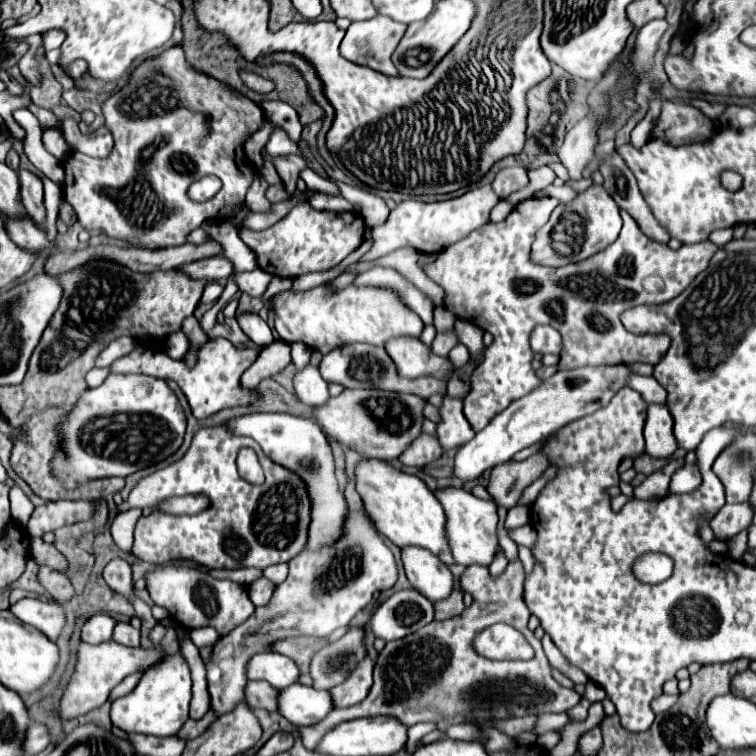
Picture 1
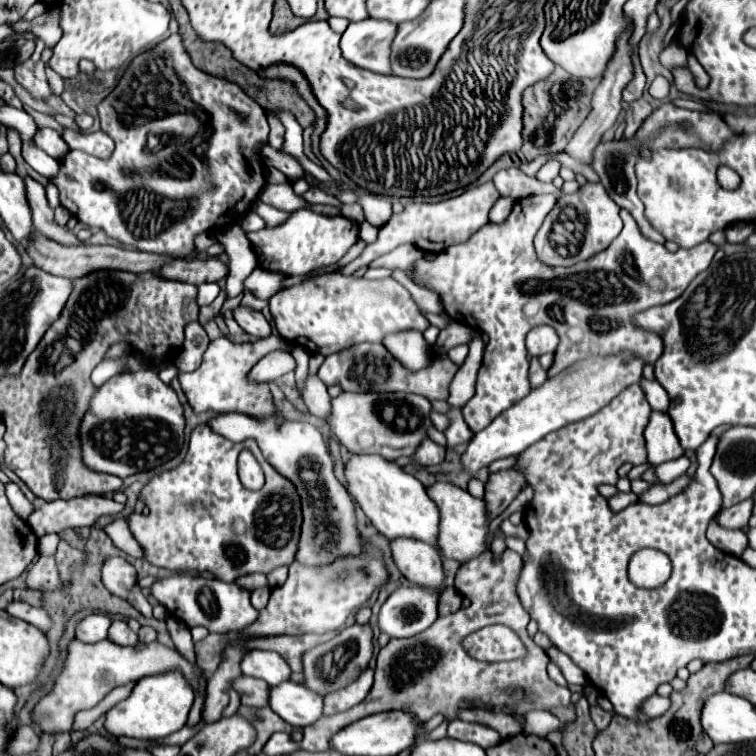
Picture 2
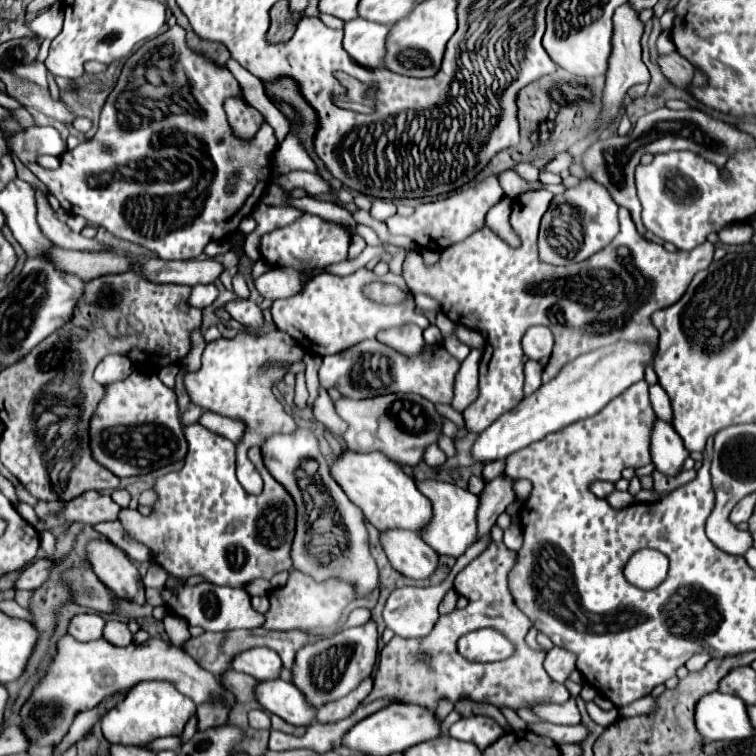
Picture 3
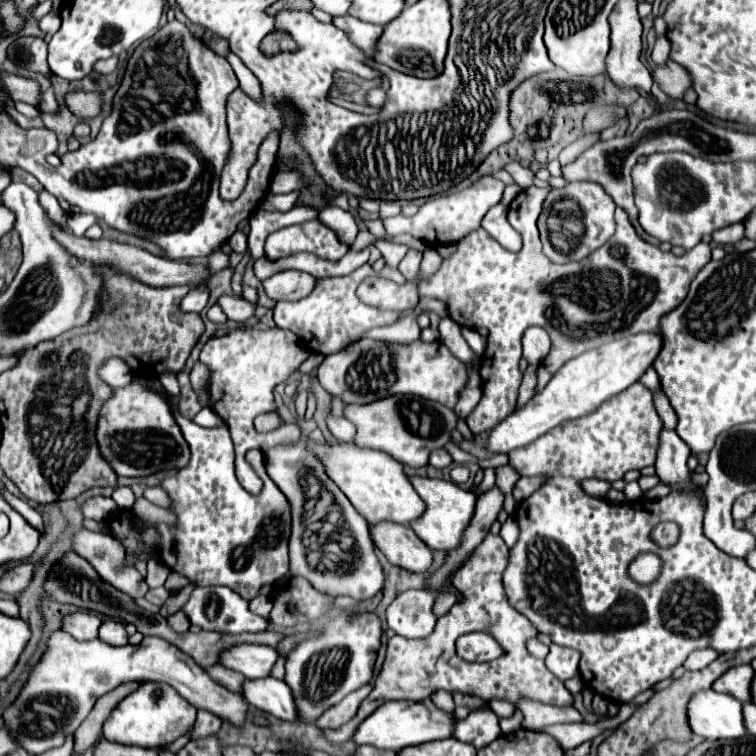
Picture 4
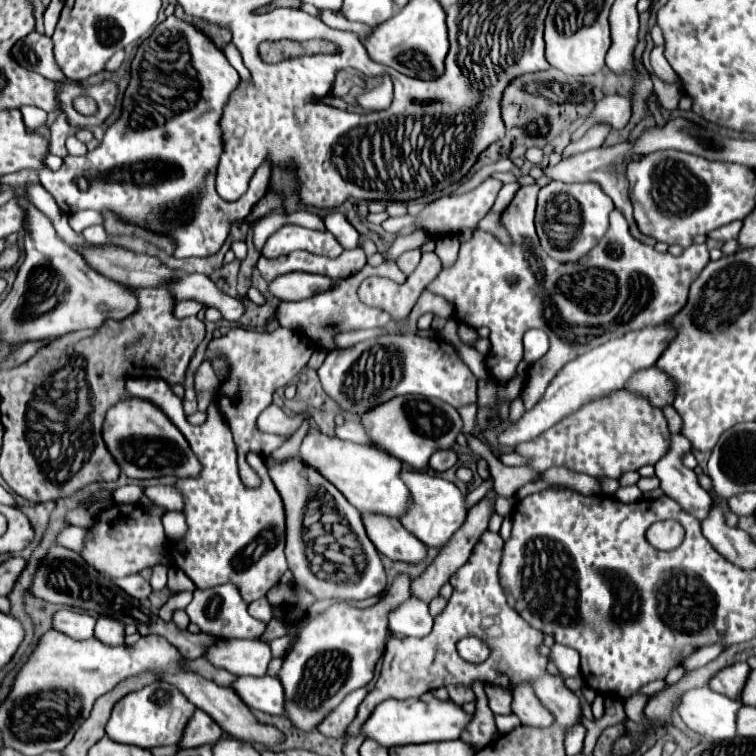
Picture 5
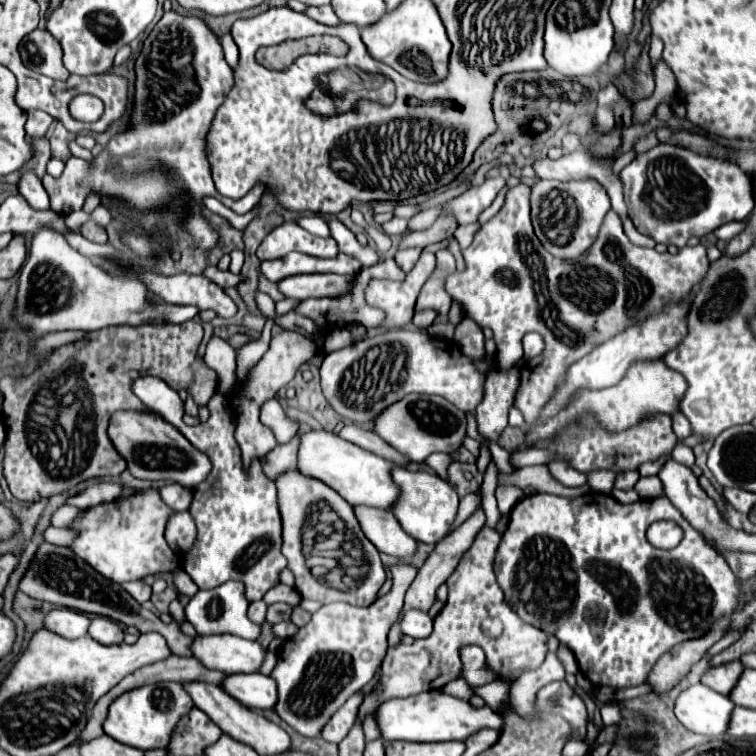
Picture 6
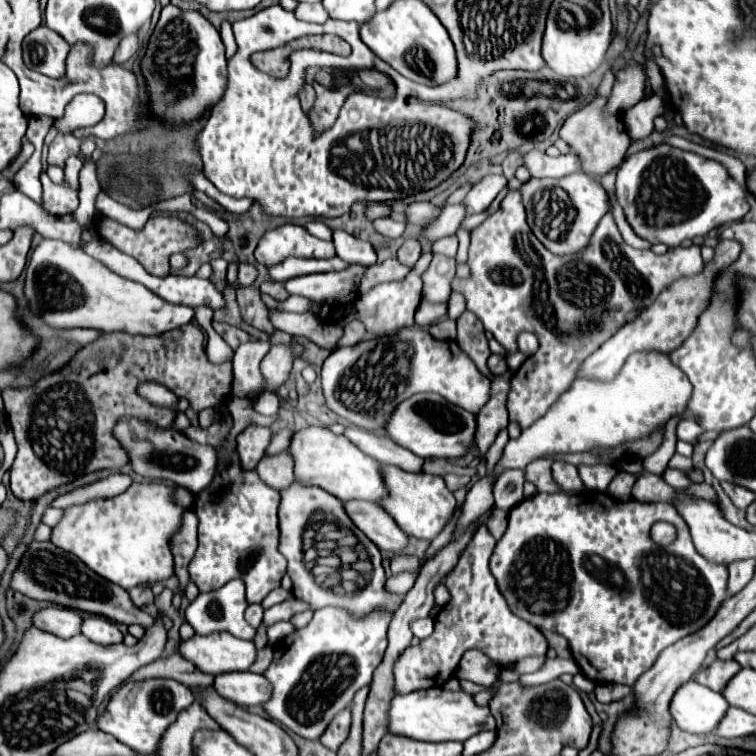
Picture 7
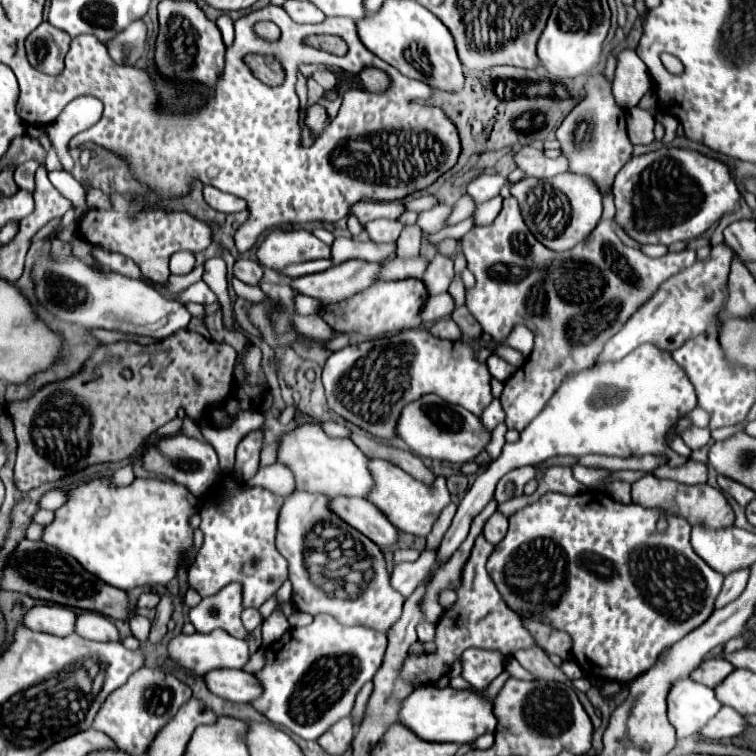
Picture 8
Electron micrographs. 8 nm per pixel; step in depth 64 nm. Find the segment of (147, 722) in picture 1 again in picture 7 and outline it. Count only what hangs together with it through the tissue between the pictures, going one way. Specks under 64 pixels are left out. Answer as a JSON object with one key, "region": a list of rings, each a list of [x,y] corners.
{"region":[[[146,680],[142,684],[126,684],[112,696],[104,716],[96,722],[102,732],[112,734],[118,742],[128,744],[138,754],[152,754],[158,750],[160,740],[178,714],[194,702],[194,694],[188,686],[176,684],[176,680]]]}

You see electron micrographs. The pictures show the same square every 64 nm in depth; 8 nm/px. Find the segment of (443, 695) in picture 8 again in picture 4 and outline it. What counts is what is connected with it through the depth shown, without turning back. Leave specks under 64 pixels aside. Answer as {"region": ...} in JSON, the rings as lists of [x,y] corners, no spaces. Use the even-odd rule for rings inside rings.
{"region":[[[432,700],[426,702],[388,702],[382,704],[372,716],[368,716],[358,730],[354,732],[352,740],[356,746],[368,744],[374,746],[378,750],[394,750],[400,752],[406,746],[416,746],[416,744],[424,744],[424,742],[432,742],[432,740],[442,740],[452,736],[452,728],[454,728],[454,718],[452,714],[446,714],[442,710],[438,710],[434,706]],[[516,709],[512,718],[502,718],[502,720],[500,720],[500,728],[502,728],[502,732],[504,732],[504,734],[510,734],[510,732],[515,732],[520,728],[522,720],[522,713]]]}

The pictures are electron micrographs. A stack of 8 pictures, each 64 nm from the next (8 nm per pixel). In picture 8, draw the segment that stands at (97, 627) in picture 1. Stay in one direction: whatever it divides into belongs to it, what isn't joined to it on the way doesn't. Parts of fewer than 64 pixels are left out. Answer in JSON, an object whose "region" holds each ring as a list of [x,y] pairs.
{"region":[[[42,604],[42,606],[34,606],[24,616],[24,624],[36,632],[70,636],[74,634],[74,626],[76,626],[76,612],[56,604]]]}

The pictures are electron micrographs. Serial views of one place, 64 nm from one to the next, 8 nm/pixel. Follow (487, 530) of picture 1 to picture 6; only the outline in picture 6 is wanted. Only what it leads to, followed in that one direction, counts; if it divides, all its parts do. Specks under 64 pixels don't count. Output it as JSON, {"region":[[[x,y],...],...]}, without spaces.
{"region":[[[402,466],[394,468],[394,478],[396,478],[396,484],[402,484],[400,504],[396,504],[396,508],[392,508],[400,526],[404,528],[404,532],[408,532],[418,542],[438,544],[444,536],[448,536],[448,532],[458,516],[458,494],[456,494],[454,486],[448,484],[446,480],[442,480],[438,474],[430,474],[430,472],[422,472],[422,470],[412,472]]]}

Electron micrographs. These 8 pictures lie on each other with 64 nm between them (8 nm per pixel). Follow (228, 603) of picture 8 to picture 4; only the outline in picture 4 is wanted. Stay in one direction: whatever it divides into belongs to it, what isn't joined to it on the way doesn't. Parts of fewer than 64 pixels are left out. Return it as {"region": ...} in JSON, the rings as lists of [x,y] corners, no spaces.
{"region":[[[198,586],[190,594],[188,602],[182,606],[182,612],[188,616],[188,620],[202,630],[214,630],[214,632],[262,632],[268,626],[268,620],[254,614],[248,608],[248,600],[242,598],[238,592],[230,590],[228,586]]]}

